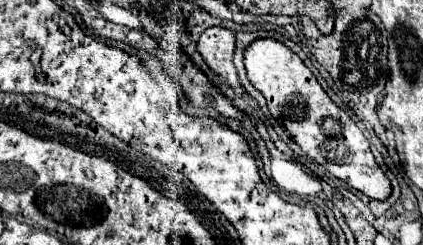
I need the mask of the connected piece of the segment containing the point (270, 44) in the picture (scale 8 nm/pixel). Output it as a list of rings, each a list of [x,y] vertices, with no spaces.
[[[256,39],[244,51],[244,67],[254,89],[266,97],[272,117],[286,127],[290,139],[300,145],[310,159],[324,165],[334,177],[346,181],[366,197],[378,201],[388,199],[392,187],[388,177],[374,161],[370,143],[358,125],[326,95],[312,71],[294,51],[276,39]]]

